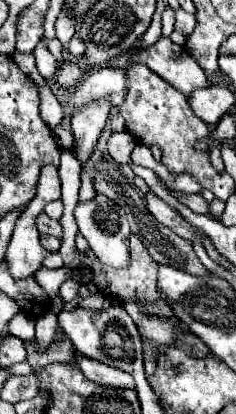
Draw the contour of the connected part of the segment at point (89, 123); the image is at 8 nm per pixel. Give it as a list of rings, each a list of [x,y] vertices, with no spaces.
[[[91,104],[89,108],[83,108],[77,116],[71,118],[71,128],[73,128],[73,136],[75,136],[75,158],[85,164],[85,160],[89,160],[91,152],[95,150],[97,138],[101,134],[101,130],[107,126],[109,120],[109,108],[111,104]]]

